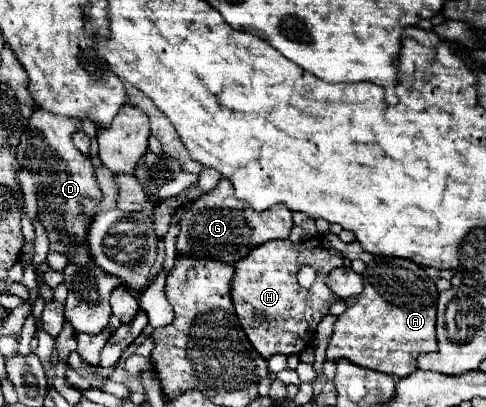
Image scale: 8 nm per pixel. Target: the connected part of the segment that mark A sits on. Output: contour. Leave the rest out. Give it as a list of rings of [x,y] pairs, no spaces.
[[[382,258],[366,266],[364,292],[346,300],[346,312],[338,316],[330,338],[326,358],[346,358],[390,376],[408,376],[416,372],[416,358],[424,352],[436,352],[436,300],[438,290],[426,270],[404,258]]]

